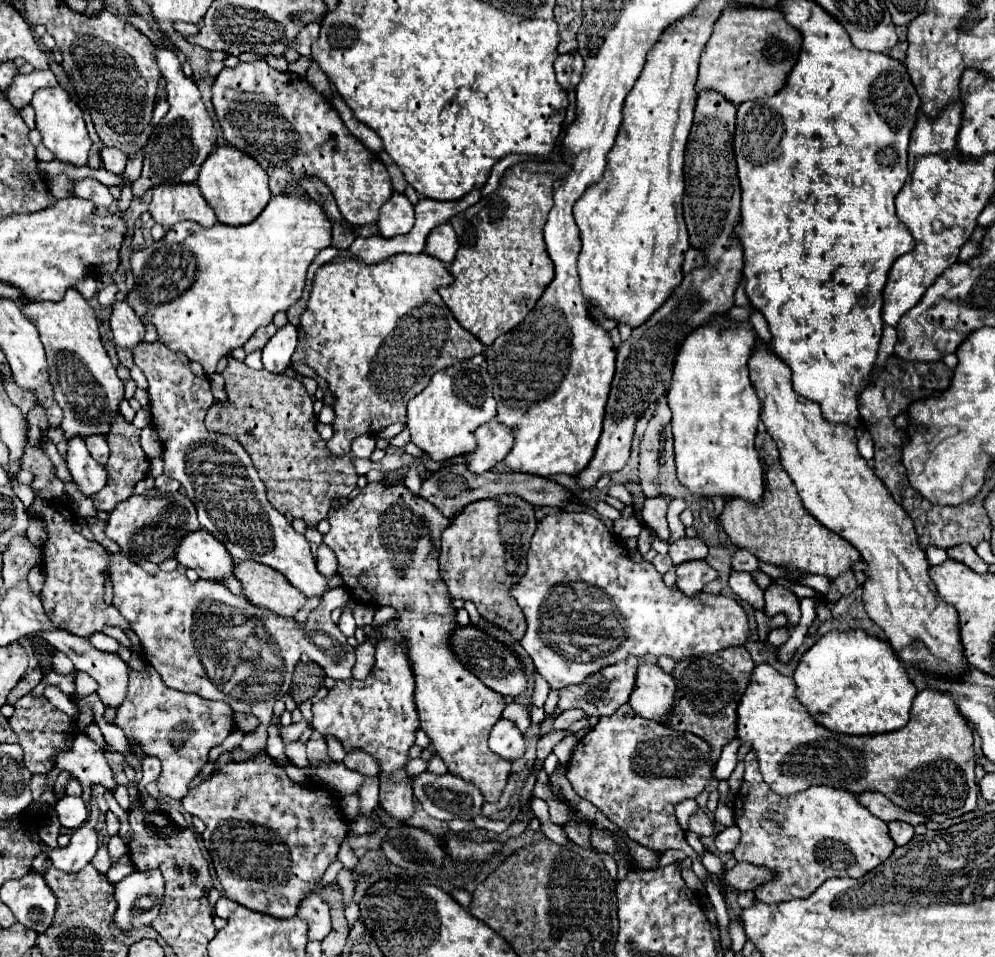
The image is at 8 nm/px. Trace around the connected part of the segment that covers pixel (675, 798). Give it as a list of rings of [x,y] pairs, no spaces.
[[[622,704],[612,716],[604,716],[598,720],[598,724],[586,732],[586,736],[576,744],[572,758],[568,762],[570,768],[566,768],[566,776],[574,788],[574,792],[592,802],[598,810],[602,810],[612,822],[616,822],[634,842],[650,848],[650,850],[658,850],[658,852],[666,852],[670,848],[674,850],[682,850],[688,858],[696,860],[700,858],[704,868],[718,878],[718,884],[722,884],[722,862],[716,854],[702,854],[698,856],[686,842],[684,838],[684,830],[680,828],[680,824],[676,822],[674,816],[674,806],[684,800],[684,798],[696,798],[704,786],[710,780],[710,774],[714,770],[714,764],[710,762],[710,748],[708,744],[704,744],[704,740],[698,740],[698,736],[692,736],[690,732],[672,732],[670,728],[664,728],[660,722],[656,724],[656,720],[644,720],[642,716],[638,716],[636,712],[632,712],[632,708],[628,704]]]

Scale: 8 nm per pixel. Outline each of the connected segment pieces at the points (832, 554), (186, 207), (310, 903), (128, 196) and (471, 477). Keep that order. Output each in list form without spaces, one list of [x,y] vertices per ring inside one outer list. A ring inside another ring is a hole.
[[[762,444],[762,460],[766,468],[766,490],[762,500],[752,504],[748,500],[732,496],[726,500],[726,506],[718,516],[730,540],[736,546],[752,552],[758,560],[776,566],[792,566],[798,570],[806,570],[808,574],[820,574],[828,578],[850,570],[850,566],[860,560],[860,554],[842,536],[830,532],[806,512],[792,478],[780,468],[776,448],[772,448],[770,444]]]
[[[168,184],[154,188],[150,214],[158,224],[166,228],[172,228],[176,222],[182,220],[198,222],[204,228],[216,224],[216,214],[210,210],[196,184]]]
[[[308,894],[304,904],[300,906],[298,912],[300,918],[304,918],[310,926],[308,930],[308,940],[324,940],[330,932],[330,912],[328,904],[320,898],[320,894]]]
[[[126,180],[126,186],[123,188],[121,192],[120,199],[118,201],[118,209],[121,213],[125,213],[130,206],[132,200],[132,189],[130,188],[130,184],[132,182],[130,180]]]
[[[452,464],[450,468],[434,472],[430,478],[424,480],[418,496],[424,500],[432,502],[444,516],[454,518],[456,514],[462,512],[464,506],[476,502],[476,500],[486,500],[486,498],[496,498],[502,494],[514,494],[520,496],[522,500],[530,502],[532,506],[558,506],[564,508],[568,504],[568,498],[572,496],[566,488],[552,480],[544,480],[540,476],[532,474],[496,474],[496,472],[482,472],[482,474],[472,474],[466,466],[462,464]]]

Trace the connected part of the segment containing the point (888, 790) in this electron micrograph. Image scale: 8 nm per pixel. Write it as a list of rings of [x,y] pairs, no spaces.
[[[760,664],[752,672],[752,680],[738,706],[738,738],[746,744],[752,744],[760,760],[760,772],[764,782],[776,794],[798,794],[808,786],[832,786],[836,790],[846,790],[850,794],[862,792],[880,792],[890,802],[900,808],[928,816],[932,822],[944,822],[948,818],[958,818],[966,812],[972,812],[978,802],[978,784],[974,780],[976,756],[974,756],[974,730],[968,720],[960,714],[956,702],[948,692],[926,688],[916,694],[910,710],[910,722],[888,734],[872,736],[848,736],[834,734],[820,726],[804,704],[796,698],[794,678],[782,676],[768,664]]]

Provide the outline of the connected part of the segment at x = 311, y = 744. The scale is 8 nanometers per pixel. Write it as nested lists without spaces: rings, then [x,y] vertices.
[[[314,730],[312,732],[312,738],[308,740],[306,744],[306,750],[308,750],[308,756],[310,756],[310,762],[318,762],[318,760],[324,760],[324,762],[330,762],[328,754],[326,754],[326,740]]]

